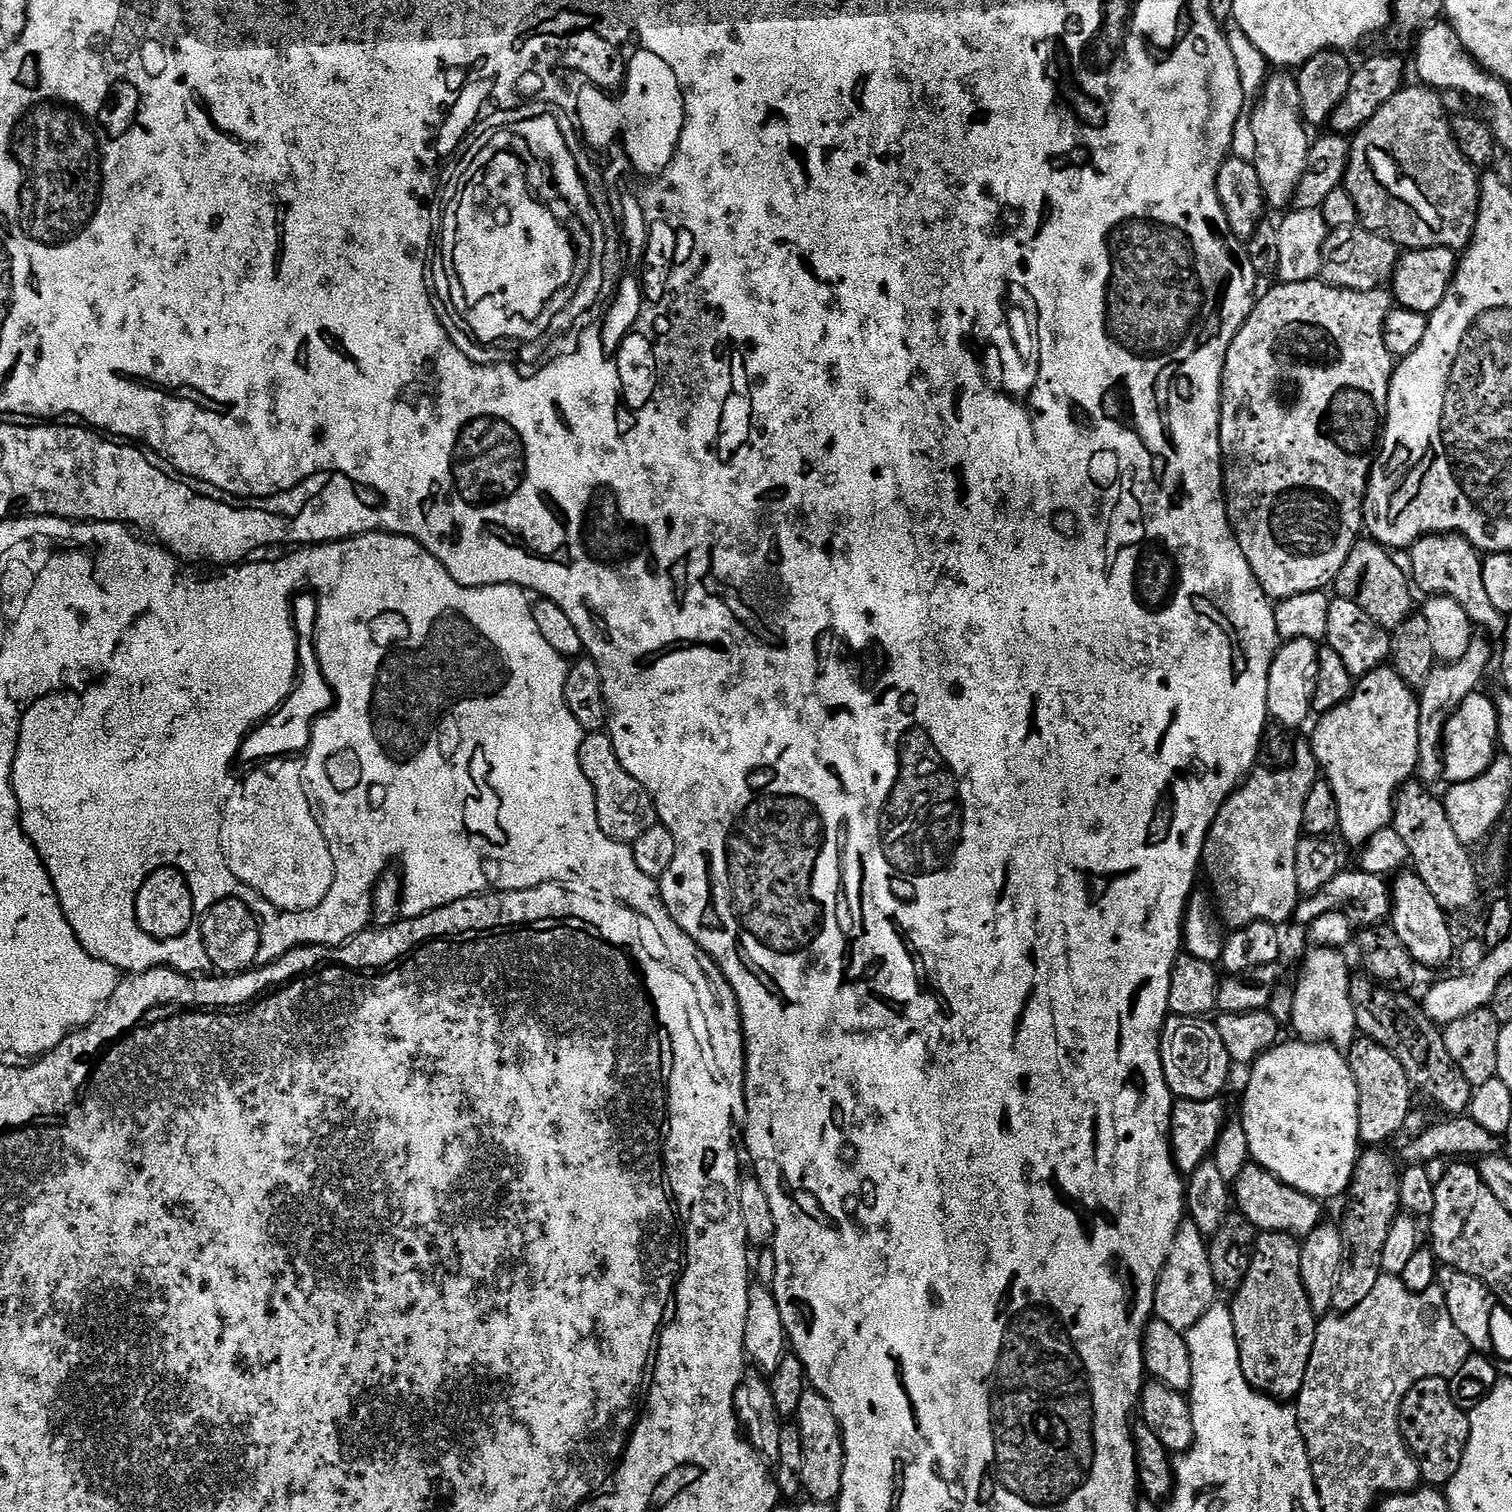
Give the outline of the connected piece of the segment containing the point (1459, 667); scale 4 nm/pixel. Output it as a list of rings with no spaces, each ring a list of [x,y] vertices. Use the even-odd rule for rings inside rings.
[[[1474,636],[1470,646],[1459,659],[1449,664],[1437,665],[1436,669],[1431,672],[1430,678],[1427,679],[1426,686],[1420,690],[1418,696],[1420,701],[1418,720],[1419,762],[1416,776],[1426,786],[1433,786],[1432,784],[1443,779],[1445,726],[1465,698],[1479,689],[1479,683],[1490,664],[1491,658],[1493,661],[1494,652],[1492,656],[1488,644],[1490,642],[1485,637],[1482,638]]]

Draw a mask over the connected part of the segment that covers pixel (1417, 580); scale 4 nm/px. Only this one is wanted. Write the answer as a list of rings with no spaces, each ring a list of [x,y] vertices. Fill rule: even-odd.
[[[1433,534],[1421,536],[1410,549],[1412,568],[1410,580],[1417,589],[1425,593],[1425,597],[1449,596],[1466,610],[1469,620],[1477,629],[1485,628],[1489,637],[1503,637],[1506,627],[1506,617],[1490,602],[1490,594],[1486,594],[1486,586],[1482,582],[1484,561],[1481,553],[1465,536],[1455,534]],[[1420,587],[1420,588],[1419,588]],[[1492,635],[1492,636],[1491,636]]]

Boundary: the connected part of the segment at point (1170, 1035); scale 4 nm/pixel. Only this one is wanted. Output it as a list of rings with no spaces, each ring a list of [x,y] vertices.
[[[1169,1015],[1160,1035],[1160,1057],[1169,1090],[1182,1100],[1217,1099],[1228,1084],[1228,1071],[1234,1068],[1217,1025],[1199,1016]]]

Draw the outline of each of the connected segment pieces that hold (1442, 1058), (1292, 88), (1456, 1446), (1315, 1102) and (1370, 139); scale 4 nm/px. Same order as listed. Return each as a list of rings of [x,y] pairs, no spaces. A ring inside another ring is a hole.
[[[1367,975],[1351,977],[1349,986],[1350,998],[1353,1000],[1353,1006],[1356,1008],[1358,1029],[1367,1039],[1378,1042],[1379,1045],[1386,1046],[1396,1055],[1403,1069],[1406,1070],[1407,1076],[1410,1078],[1413,1087],[1417,1091],[1424,1092],[1437,1106],[1444,1110],[1445,1115],[1460,1116],[1463,1115],[1470,1107],[1474,1095],[1472,1084],[1462,1074],[1462,1070],[1457,1067],[1450,1055],[1450,1050],[1446,1047],[1443,1031],[1432,1023],[1427,1016],[1423,1007],[1416,1008],[1400,1008],[1400,1000],[1396,996],[1391,996],[1387,992],[1389,990],[1384,986],[1377,986]]]
[[[1292,74],[1269,75],[1264,83],[1262,95],[1255,101],[1256,110],[1250,114],[1257,150],[1254,163],[1258,170],[1258,182],[1262,182],[1264,199],[1269,209],[1287,209],[1293,203],[1304,173],[1310,168],[1309,129],[1303,118],[1296,81],[1297,77]]]
[[[1443,1376],[1422,1378],[1406,1394],[1400,1407],[1400,1433],[1408,1444],[1408,1451],[1415,1456],[1420,1467],[1420,1478],[1428,1486],[1446,1486],[1458,1474],[1458,1466],[1462,1466],[1462,1458],[1466,1454],[1466,1446],[1470,1438],[1469,1413],[1460,1408],[1452,1397],[1452,1384]]]
[[[1291,1039],[1275,1043],[1251,1063],[1252,1073],[1244,1088],[1242,1123],[1249,1143],[1249,1154],[1255,1163],[1277,1176],[1286,1186],[1311,1196],[1313,1200],[1327,1202],[1335,1196],[1343,1197],[1351,1189],[1356,1162],[1362,1155],[1358,1126],[1358,1082],[1354,1082],[1347,1055],[1334,1045]]]
[[[1427,86],[1400,89],[1366,126],[1351,137],[1348,169],[1342,187],[1353,199],[1359,227],[1394,242],[1401,250],[1414,248],[1450,248],[1463,250],[1472,242],[1480,205],[1480,181],[1477,169],[1458,150],[1452,133],[1450,113],[1439,91]]]

